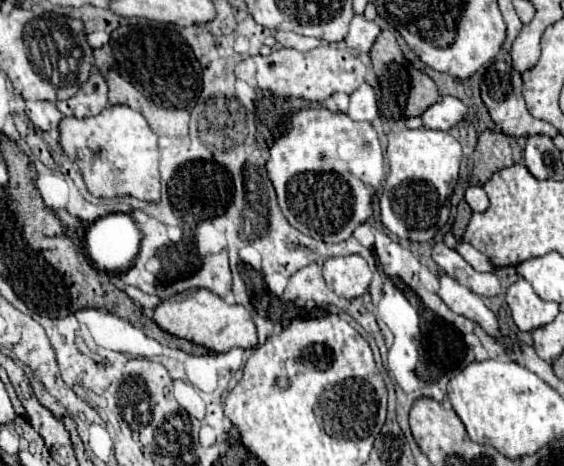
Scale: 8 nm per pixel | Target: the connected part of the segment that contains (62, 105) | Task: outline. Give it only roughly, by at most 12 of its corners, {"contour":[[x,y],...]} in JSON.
{"contour":[[98,72],[76,96],[56,106],[64,116],[92,118],[108,106]]}

